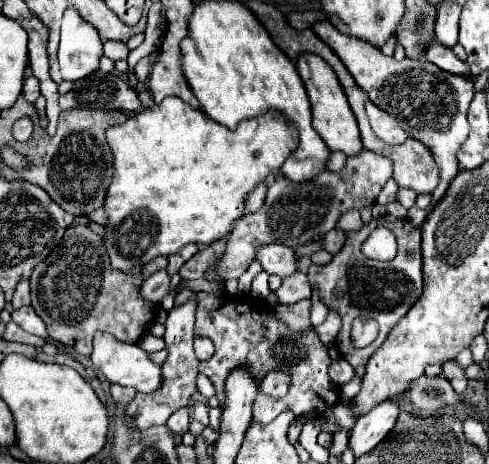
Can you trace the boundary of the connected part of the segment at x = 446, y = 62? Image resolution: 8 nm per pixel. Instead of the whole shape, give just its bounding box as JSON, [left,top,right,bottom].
[426,43,472,77]

